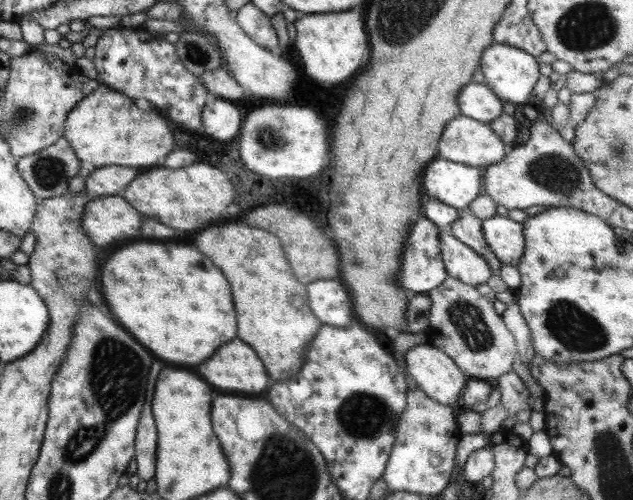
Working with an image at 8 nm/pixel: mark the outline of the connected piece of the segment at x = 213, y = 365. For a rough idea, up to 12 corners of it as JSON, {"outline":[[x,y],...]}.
{"outline":[[239,339],[197,373],[217,389],[249,395],[269,382]]}

